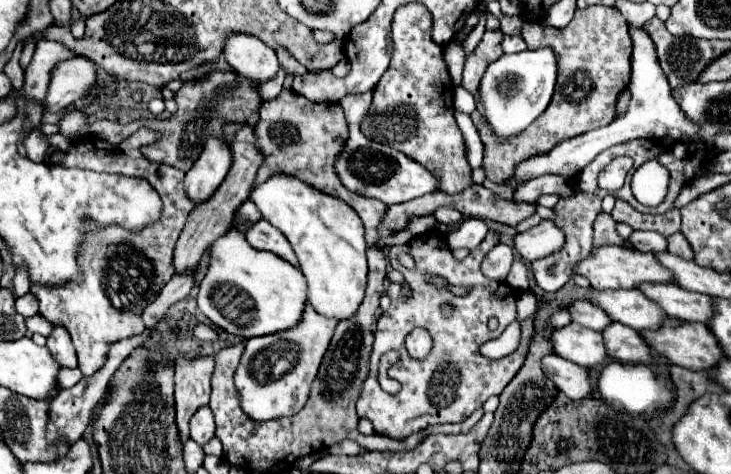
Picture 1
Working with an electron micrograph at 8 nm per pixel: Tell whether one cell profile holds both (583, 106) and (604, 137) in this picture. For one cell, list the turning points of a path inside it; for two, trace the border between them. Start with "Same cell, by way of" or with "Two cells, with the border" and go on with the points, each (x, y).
Two cells, with the border (524, 160), (541, 155), (542, 153), (548, 153), (548, 151), (551, 151), (562, 141), (609, 125), (615, 117)

